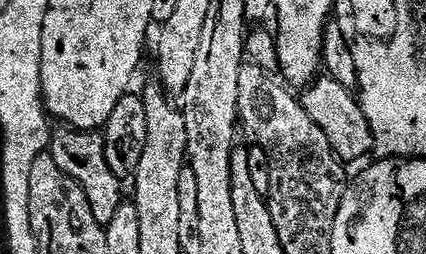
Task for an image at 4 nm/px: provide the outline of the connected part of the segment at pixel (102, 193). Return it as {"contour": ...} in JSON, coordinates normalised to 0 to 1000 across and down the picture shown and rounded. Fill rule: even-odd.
{"contour":[[[138,492],[120,520],[117,618],[174,720],[185,720],[204,764],[218,854],[244,894],[275,854],[279,811],[293,795],[282,693],[261,661],[251,630],[251,567],[232,516],[181,516],[171,500]]]}

